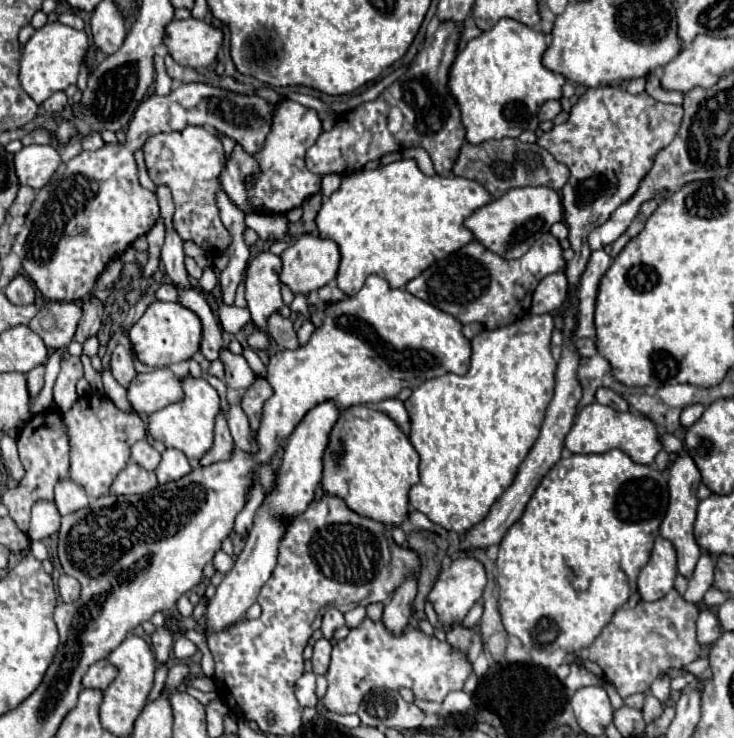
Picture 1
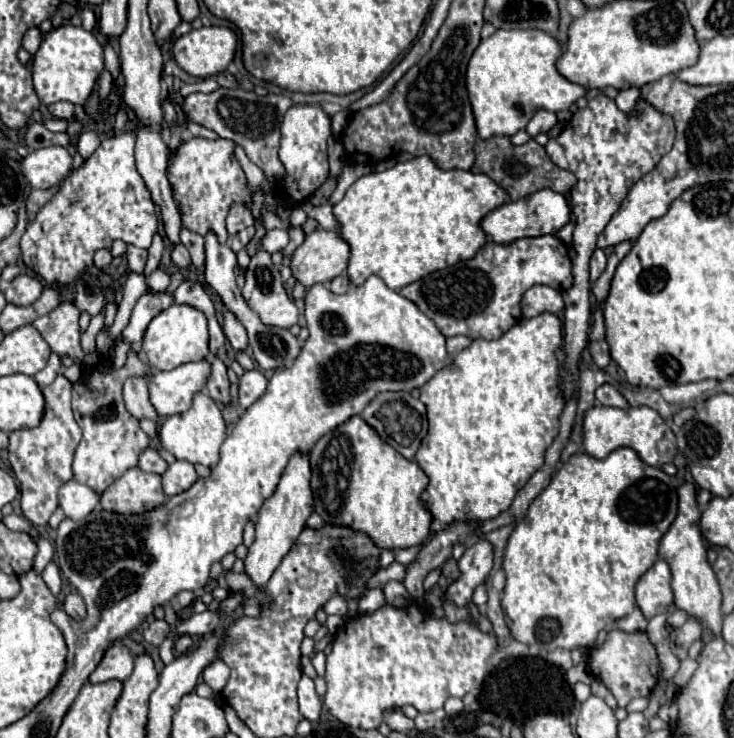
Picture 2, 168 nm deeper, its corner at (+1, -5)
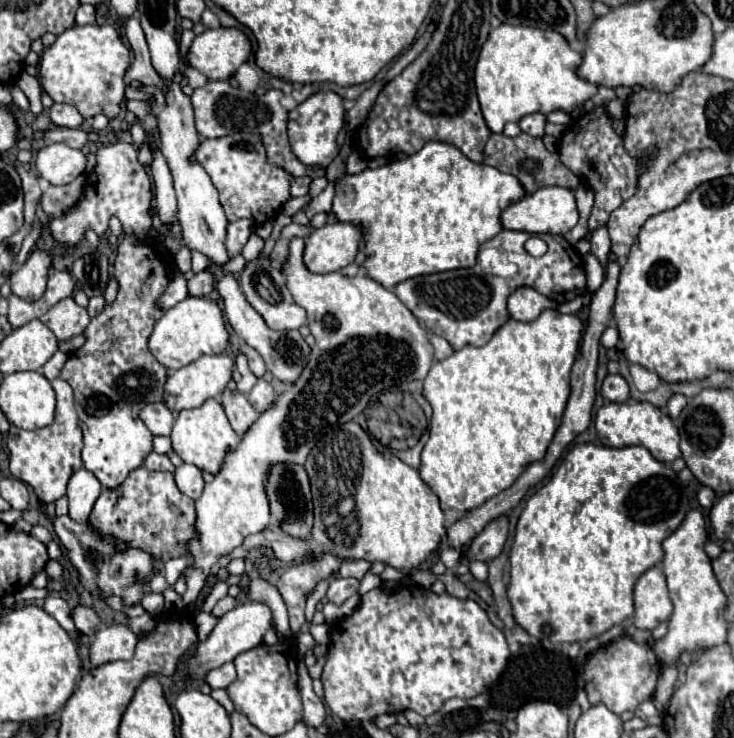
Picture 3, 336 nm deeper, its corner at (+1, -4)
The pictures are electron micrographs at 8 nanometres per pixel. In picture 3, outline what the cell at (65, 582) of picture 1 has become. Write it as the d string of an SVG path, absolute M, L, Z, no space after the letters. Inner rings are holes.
M84 605L74 607L72 619L74 619L76 629L78 629L82 635L92 635L92 633L94 633L94 625L98 623L98 615L96 615L90 607L84 607Z

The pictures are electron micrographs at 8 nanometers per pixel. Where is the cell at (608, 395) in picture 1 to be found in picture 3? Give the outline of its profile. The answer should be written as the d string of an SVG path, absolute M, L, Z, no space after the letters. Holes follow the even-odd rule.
M606 375L602 383L602 397L606 401L616 401L624 403L628 401L628 383L624 381L622 375Z

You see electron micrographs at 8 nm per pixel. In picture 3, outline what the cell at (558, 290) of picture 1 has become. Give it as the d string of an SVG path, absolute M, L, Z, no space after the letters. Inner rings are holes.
M532 287L516 289L508 299L510 317L516 321L534 321L544 309L556 309L556 301L534 291Z

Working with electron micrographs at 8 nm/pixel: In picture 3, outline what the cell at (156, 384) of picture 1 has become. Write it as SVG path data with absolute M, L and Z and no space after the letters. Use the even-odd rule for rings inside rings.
M204 355L188 365L184 365L182 369L176 369L168 375L168 381L164 385L164 403L170 411L178 413L182 409L194 409L200 407L206 399L210 397L218 397L222 393L222 389L228 385L230 377L232 377L232 369L234 369L234 359L230 355Z

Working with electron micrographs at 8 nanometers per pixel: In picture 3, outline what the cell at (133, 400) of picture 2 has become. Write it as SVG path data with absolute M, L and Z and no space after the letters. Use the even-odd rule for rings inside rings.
M150 403L140 409L140 419L152 431L152 435L170 435L174 415L164 403Z

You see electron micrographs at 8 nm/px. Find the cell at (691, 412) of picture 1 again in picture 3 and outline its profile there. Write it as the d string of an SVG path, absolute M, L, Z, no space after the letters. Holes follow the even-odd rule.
M672 395L668 401L668 413L672 419L676 419L680 415L680 411L686 407L686 397L684 395Z

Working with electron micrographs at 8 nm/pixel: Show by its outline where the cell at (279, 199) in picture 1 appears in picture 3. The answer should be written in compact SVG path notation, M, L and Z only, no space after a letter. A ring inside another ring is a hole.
M318 91L290 111L288 117L288 141L296 159L304 167L328 167L338 155L336 135L344 125L344 103L332 91Z

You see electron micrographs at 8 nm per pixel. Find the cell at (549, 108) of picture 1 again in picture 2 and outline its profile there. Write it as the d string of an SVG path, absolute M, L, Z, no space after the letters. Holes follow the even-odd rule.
M538 110L538 112L532 116L532 120L528 122L526 132L534 138L534 136L536 136L536 134L540 134L540 132L548 132L556 122L558 122L558 120L556 120L556 114L554 114L554 112Z

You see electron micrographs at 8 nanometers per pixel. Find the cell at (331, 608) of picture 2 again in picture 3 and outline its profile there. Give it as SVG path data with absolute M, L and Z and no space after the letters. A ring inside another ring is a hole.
M336 577L336 579L330 581L330 587L328 587L326 597L328 597L328 601L332 601L334 605L342 605L348 597L356 595L358 587L360 587L360 579L354 579L354 577L346 577L346 579Z

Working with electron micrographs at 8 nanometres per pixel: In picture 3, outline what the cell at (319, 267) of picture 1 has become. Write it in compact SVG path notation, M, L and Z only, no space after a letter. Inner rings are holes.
M326 223L306 239L304 265L312 273L332 273L350 265L356 257L362 233L352 223Z

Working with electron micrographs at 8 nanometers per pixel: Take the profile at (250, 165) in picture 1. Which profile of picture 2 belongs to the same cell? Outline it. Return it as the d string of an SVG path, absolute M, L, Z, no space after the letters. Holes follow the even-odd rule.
M234 204L232 210L230 210L230 214L228 214L228 218L226 218L228 234L234 236L236 232L240 232L240 230L252 226L252 224L254 224L252 212L250 212L246 206L242 206L242 204Z

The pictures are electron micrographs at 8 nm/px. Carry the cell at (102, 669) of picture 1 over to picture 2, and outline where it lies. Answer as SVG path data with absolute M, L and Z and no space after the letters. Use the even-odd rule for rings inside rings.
M114 642L108 646L108 650L104 652L104 658L96 666L96 670L90 674L90 682L98 684L98 682L112 680L112 678L126 680L132 668L134 668L134 658L130 650L122 642Z

